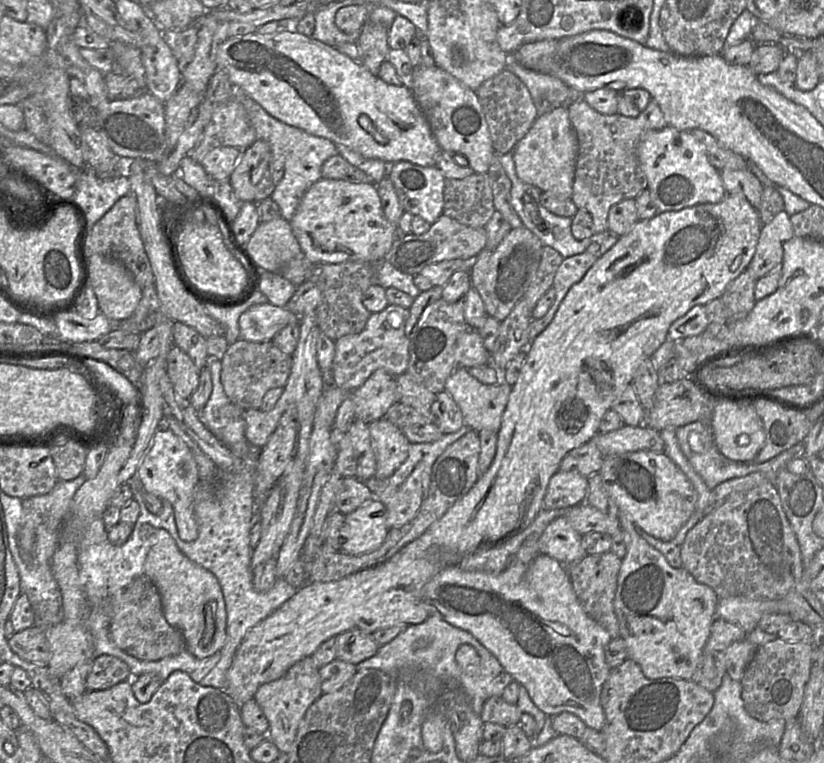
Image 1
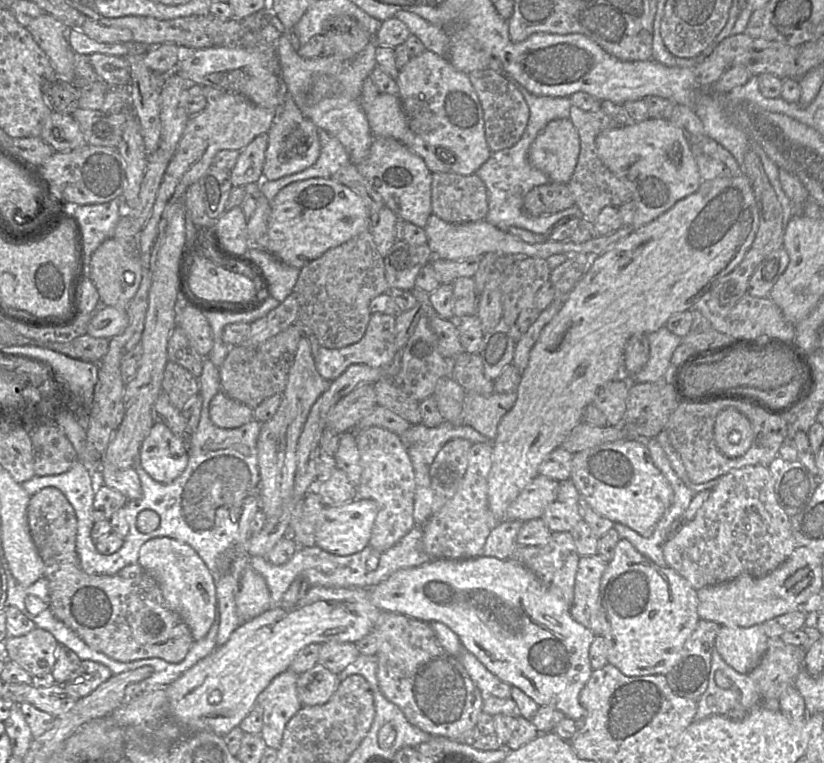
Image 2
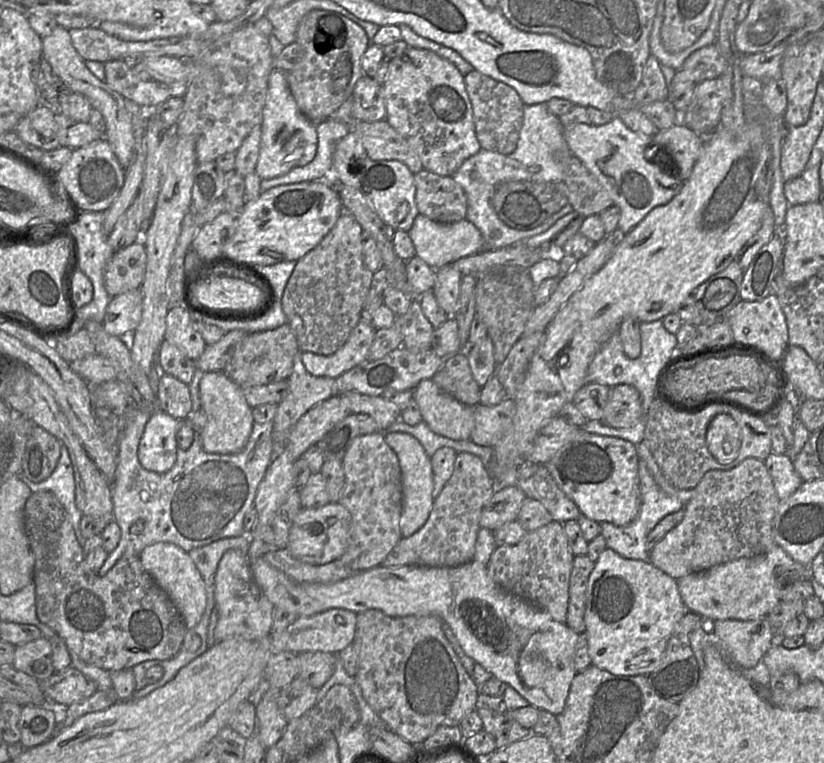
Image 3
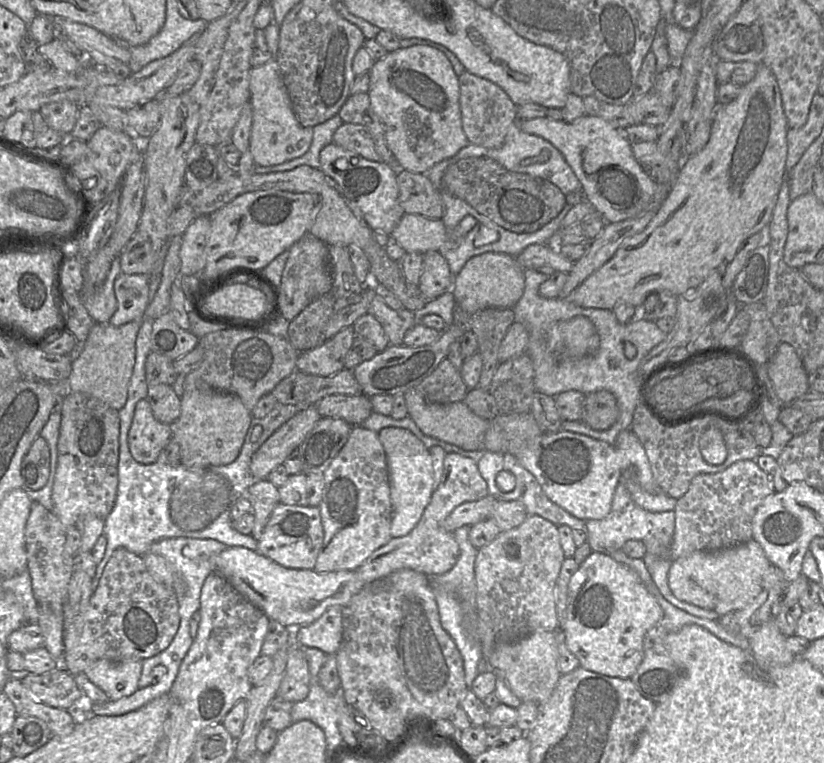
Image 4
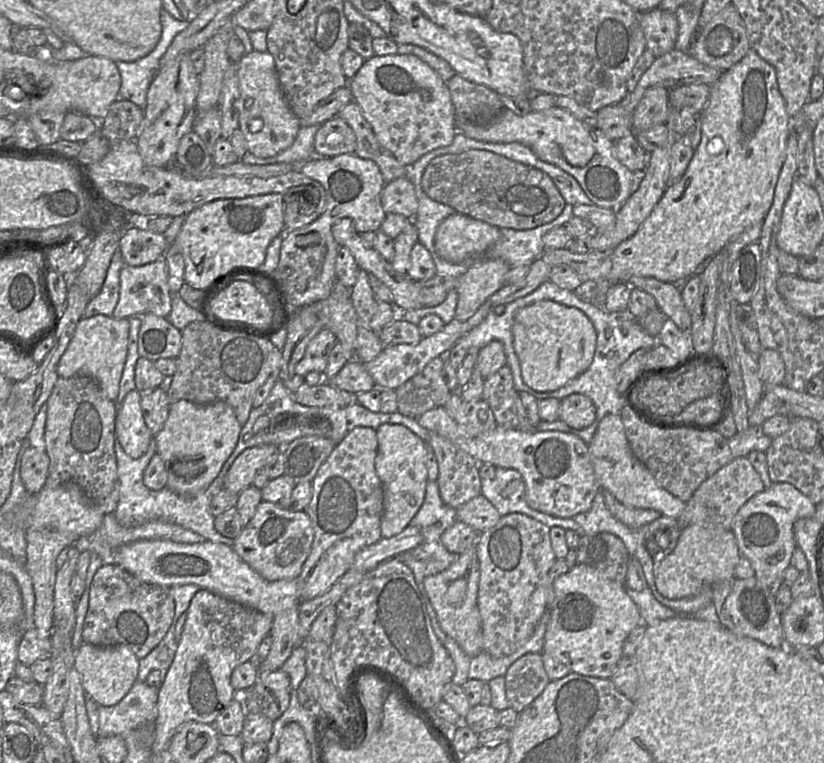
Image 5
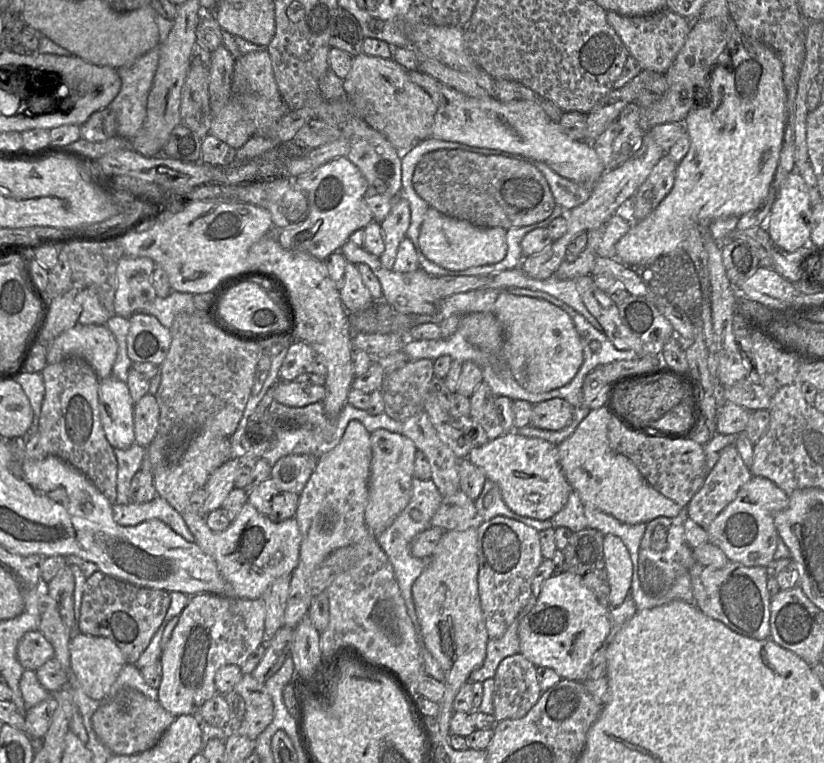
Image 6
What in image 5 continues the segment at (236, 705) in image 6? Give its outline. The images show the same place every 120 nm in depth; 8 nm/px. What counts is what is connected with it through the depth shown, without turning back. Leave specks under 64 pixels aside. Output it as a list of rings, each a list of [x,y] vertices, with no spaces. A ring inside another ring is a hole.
[[[278,670],[267,674],[265,677],[259,677],[258,672],[257,682],[244,691],[237,691],[238,698],[235,700],[241,703],[245,715],[263,715],[275,721],[280,718],[289,707],[292,691],[290,677],[286,672]]]

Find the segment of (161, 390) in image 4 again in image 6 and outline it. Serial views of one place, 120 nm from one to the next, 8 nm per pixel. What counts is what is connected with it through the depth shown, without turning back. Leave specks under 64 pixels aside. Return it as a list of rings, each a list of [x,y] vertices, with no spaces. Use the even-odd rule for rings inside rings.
[[[145,394],[134,404],[135,443],[147,447],[154,439],[159,425],[159,405],[155,395]]]

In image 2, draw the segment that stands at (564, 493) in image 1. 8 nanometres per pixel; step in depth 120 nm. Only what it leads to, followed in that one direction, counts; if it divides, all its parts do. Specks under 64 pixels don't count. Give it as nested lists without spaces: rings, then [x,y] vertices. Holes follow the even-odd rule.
[[[538,475],[509,505],[501,522],[540,519],[545,509],[557,500],[558,491],[558,481]]]

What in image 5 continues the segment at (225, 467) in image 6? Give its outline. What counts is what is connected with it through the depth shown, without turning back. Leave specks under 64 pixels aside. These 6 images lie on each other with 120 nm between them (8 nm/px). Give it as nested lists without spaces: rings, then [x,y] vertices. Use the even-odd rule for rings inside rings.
[[[263,444],[244,450],[228,470],[224,479],[224,490],[239,494],[251,486],[257,472],[273,455],[280,453],[281,449],[282,447],[274,444]]]

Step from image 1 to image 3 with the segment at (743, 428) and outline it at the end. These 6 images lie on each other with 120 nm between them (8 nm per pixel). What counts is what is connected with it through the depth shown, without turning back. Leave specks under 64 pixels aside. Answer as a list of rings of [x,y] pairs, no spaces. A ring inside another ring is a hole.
[[[720,413],[708,425],[706,444],[712,456],[721,464],[732,462],[741,446],[741,431],[731,415]]]

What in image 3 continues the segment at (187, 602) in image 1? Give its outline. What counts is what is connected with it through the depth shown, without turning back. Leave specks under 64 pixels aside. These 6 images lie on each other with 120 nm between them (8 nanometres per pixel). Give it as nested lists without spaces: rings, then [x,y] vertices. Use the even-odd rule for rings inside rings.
[[[159,542],[149,545],[139,555],[144,570],[169,595],[178,608],[187,629],[201,620],[206,608],[206,590],[203,578],[188,552],[177,545]]]

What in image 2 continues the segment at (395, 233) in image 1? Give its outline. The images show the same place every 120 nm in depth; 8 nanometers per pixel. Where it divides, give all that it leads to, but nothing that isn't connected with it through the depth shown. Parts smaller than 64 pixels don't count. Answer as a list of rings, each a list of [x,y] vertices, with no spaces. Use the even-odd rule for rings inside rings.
[[[310,178],[282,188],[272,202],[265,250],[282,263],[303,268],[354,236],[368,231],[371,216],[363,202],[348,187],[328,178]]]

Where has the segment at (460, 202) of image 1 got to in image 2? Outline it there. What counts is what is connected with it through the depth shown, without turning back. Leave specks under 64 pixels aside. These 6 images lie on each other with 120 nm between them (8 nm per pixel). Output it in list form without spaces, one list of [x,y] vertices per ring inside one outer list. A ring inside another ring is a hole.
[[[432,173],[432,215],[450,224],[483,221],[488,212],[487,189],[475,174]]]

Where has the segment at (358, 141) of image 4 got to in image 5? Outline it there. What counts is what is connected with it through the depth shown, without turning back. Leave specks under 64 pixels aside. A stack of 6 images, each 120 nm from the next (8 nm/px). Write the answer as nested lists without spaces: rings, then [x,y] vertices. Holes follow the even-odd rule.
[[[336,116],[321,124],[315,134],[314,149],[323,157],[355,154],[355,133],[346,122]]]

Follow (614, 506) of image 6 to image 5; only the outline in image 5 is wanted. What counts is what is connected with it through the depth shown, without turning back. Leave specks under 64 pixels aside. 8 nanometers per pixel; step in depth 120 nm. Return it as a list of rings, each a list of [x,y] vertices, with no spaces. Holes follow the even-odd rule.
[[[620,415],[604,416],[588,447],[601,491],[611,493],[616,500],[630,508],[653,509],[676,520],[681,515],[685,503],[660,486],[648,468],[634,456]]]

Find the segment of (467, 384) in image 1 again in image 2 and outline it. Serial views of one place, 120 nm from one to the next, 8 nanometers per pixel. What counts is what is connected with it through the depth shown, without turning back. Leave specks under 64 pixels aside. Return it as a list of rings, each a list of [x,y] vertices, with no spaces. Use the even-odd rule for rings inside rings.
[[[516,392],[489,395],[465,393],[463,401],[463,424],[493,441],[503,416],[513,408]]]

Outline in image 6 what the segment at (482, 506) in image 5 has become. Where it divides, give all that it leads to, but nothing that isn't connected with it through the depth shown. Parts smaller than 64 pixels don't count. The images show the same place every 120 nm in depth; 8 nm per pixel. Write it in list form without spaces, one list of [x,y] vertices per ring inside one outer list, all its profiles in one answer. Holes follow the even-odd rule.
[[[461,491],[443,497],[441,505],[430,520],[431,526],[447,530],[478,528],[483,523],[475,501]]]

